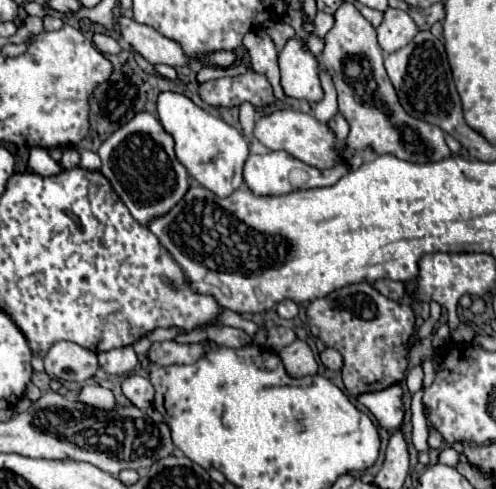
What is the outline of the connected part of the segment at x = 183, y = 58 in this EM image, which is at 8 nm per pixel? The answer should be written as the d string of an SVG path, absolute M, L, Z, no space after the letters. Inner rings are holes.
M118 16L116 30L120 32L122 40L126 40L138 54L142 54L150 64L168 64L168 66L184 66L190 58L182 52L182 48L158 34L154 28L138 24L132 18Z

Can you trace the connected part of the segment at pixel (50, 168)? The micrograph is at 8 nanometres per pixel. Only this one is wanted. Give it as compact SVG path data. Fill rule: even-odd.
M32 148L30 156L28 156L28 166L36 174L44 174L44 176L54 176L62 170L60 164L50 156L50 152L46 148Z

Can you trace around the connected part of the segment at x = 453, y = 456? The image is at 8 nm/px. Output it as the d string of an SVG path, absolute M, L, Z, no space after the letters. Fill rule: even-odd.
M444 446L438 454L438 462L444 464L444 466L456 466L458 464L458 452L452 448L452 446Z

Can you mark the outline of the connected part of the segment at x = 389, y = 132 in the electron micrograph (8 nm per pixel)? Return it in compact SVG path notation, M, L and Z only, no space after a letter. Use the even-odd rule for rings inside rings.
M342 2L334 12L334 26L324 36L320 62L332 76L338 90L340 114L350 124L350 134L342 144L342 156L346 162L350 162L350 158L366 146L372 146L376 154L394 154L400 160L418 164L436 162L450 156L450 148L444 142L444 132L438 126L412 118L400 106L394 86L384 70L384 52L378 46L376 30L354 4ZM346 58L350 58L348 66L342 64Z

